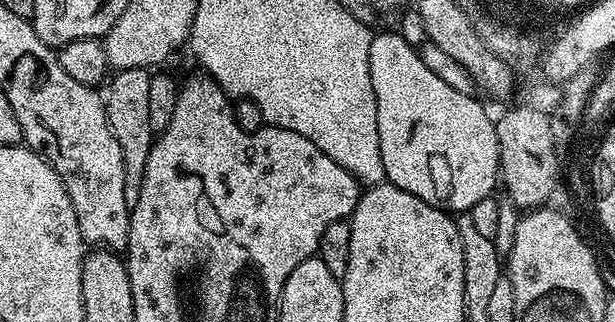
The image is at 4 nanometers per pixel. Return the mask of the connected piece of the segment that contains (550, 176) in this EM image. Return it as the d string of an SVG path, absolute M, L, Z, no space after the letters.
M522 104L494 119L499 145L499 172L501 186L507 189L506 197L512 206L530 212L535 206L544 205L550 194L556 193L561 182L561 161L555 154L557 137L551 131L551 119L545 111Z

